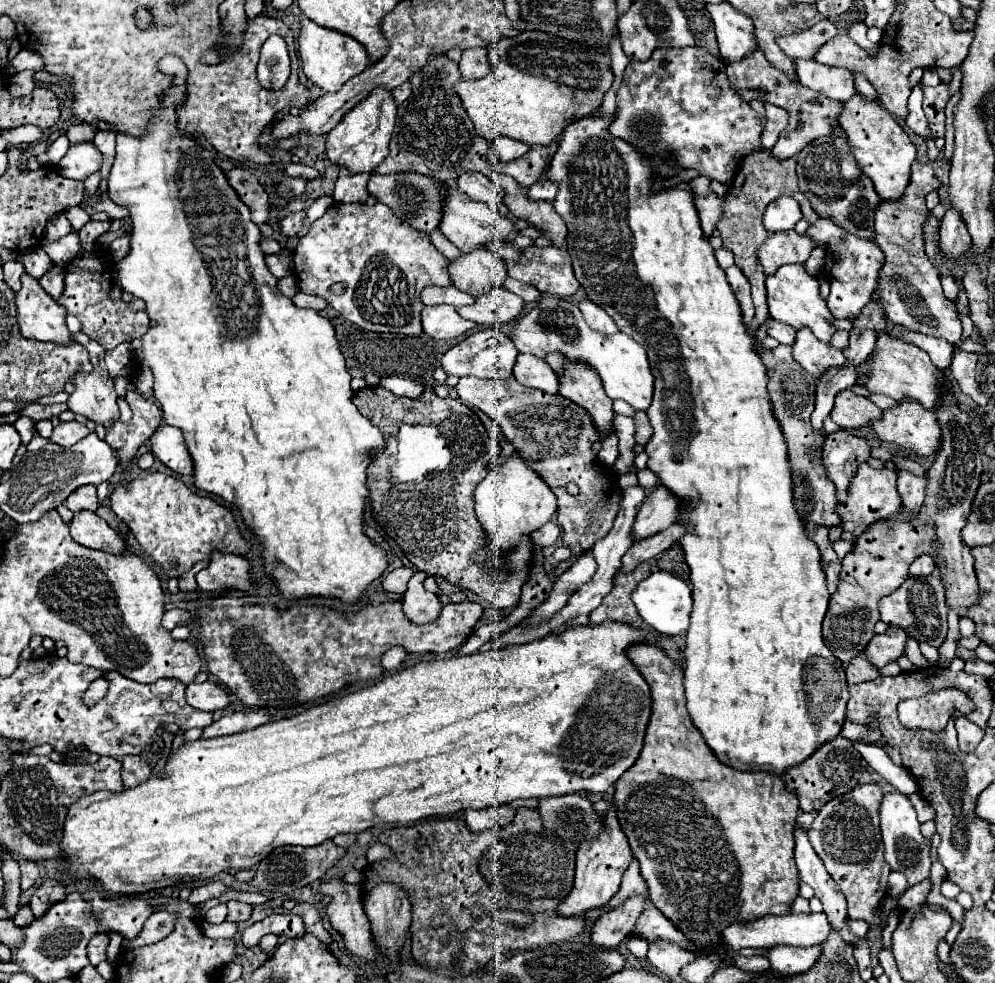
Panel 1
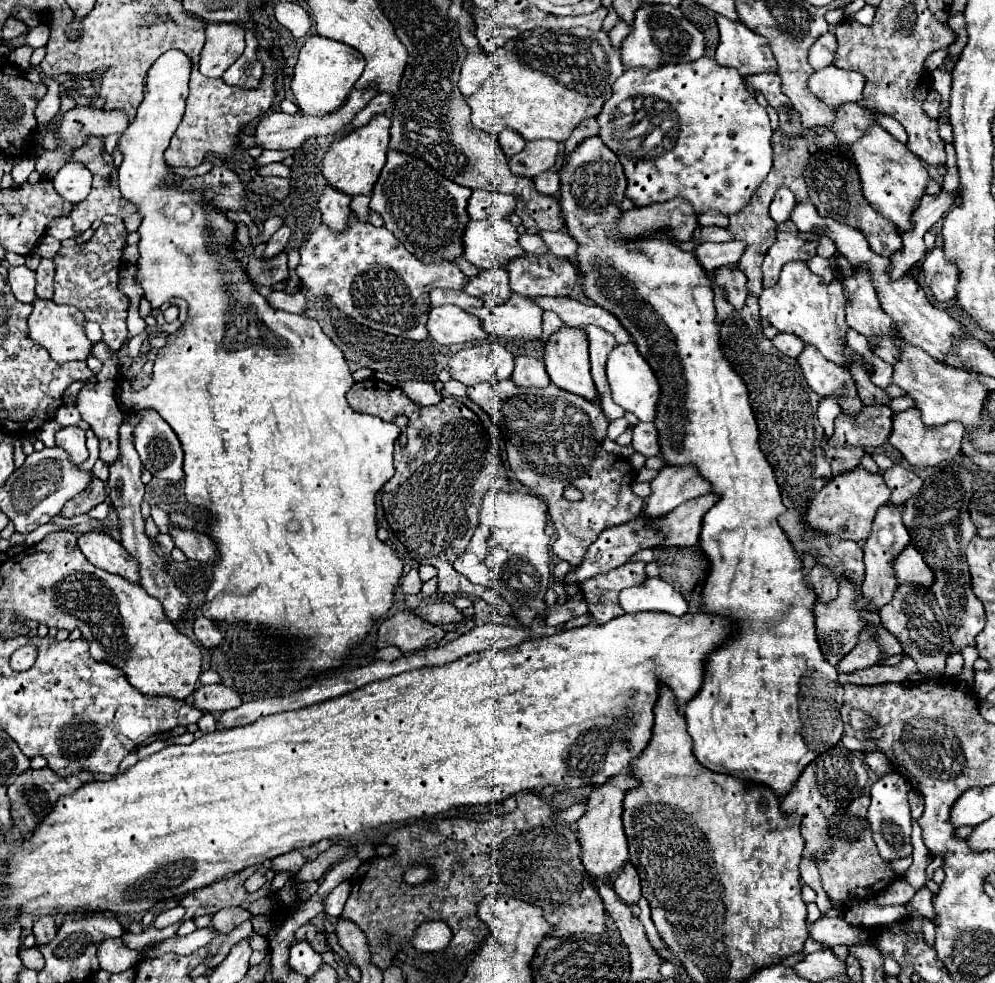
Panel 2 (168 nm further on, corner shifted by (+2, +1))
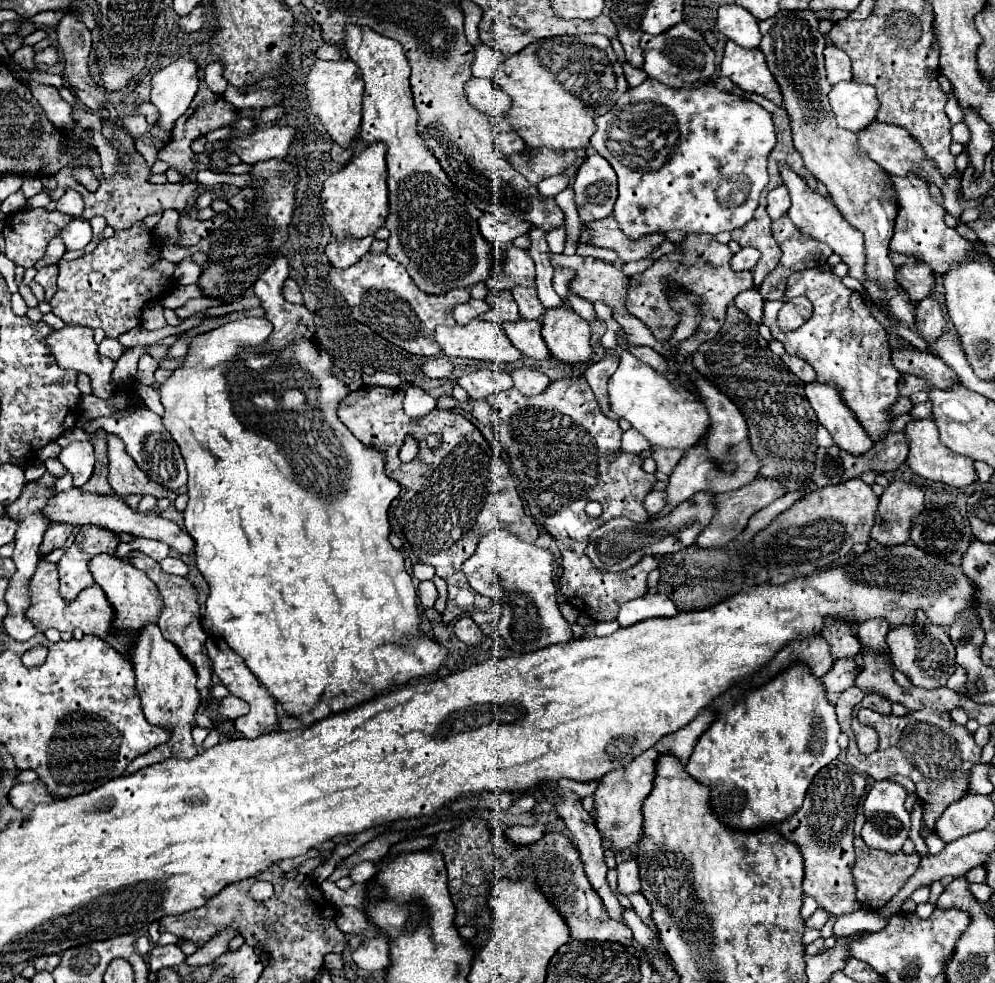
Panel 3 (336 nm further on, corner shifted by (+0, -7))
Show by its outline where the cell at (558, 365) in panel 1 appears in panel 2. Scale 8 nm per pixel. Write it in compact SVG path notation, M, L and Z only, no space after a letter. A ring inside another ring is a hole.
M543 312L543 334L541 334L541 338L539 338L541 344L545 346L547 340L549 340L549 336L555 334L561 326L563 326L563 322L561 322L561 318L559 318L557 314L553 314L553 312Z

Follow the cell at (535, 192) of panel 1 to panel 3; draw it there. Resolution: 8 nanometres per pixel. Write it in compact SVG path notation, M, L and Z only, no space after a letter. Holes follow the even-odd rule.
M557 174L557 176L551 176L547 180L543 180L537 190L543 194L543 196L557 196L559 192L563 192L565 188L569 186L569 176L567 174Z

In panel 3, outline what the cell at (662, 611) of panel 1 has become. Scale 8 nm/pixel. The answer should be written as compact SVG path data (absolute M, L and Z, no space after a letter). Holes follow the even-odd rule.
M647 594L637 600L625 602L619 610L617 622L621 628L625 628L647 618L671 618L675 614L677 608L665 594Z

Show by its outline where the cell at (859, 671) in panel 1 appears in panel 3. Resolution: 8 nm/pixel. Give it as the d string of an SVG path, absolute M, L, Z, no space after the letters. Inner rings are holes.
M867 694L867 696L863 698L863 704L865 704L867 708L873 708L873 710L877 710L877 712L891 714L891 702L889 702L887 698L879 696L879 694Z

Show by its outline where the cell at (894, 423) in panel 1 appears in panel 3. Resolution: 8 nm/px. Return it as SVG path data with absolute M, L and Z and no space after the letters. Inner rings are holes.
M913 420L913 424L909 424L905 428L907 438L909 438L909 456L907 462L911 466L911 470L927 480L935 480L935 482L943 482L955 488L965 488L971 482L977 480L977 472L973 468L973 460L951 452L949 448L945 448L945 444L941 444L939 436L937 436L937 426L933 424L933 420Z

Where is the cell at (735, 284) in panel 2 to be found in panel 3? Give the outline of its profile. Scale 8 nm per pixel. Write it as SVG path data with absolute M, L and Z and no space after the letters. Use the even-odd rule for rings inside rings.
M745 290L735 298L735 304L741 312L745 312L751 320L755 320L757 324L763 322L763 298L757 290Z

